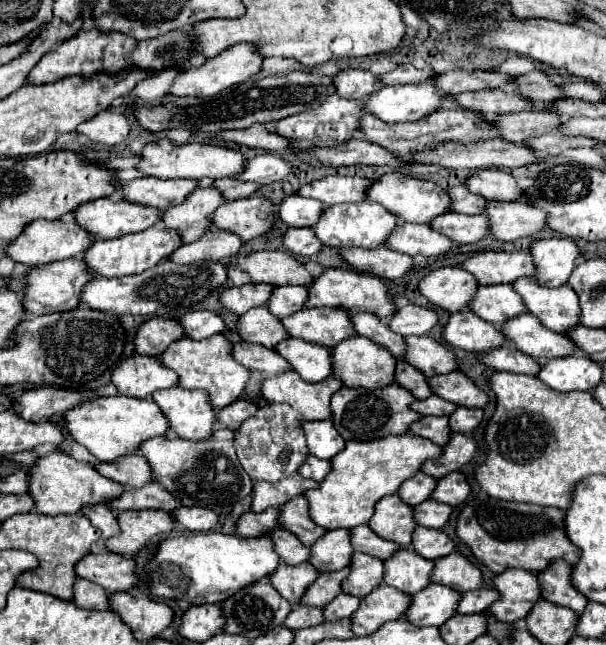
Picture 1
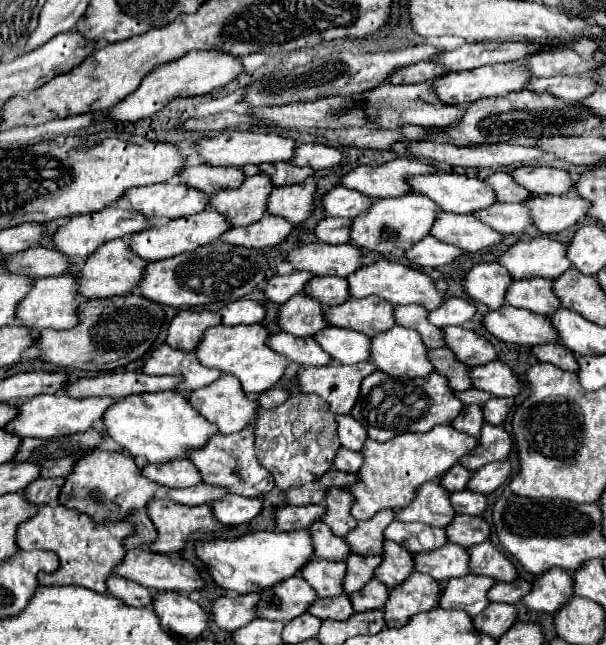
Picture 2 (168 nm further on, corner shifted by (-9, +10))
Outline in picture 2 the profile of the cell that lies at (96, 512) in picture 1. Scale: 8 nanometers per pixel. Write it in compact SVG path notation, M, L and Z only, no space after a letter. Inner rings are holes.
M142 509L142 511L134 511L134 513L128 517L128 521L132 523L132 527L134 527L136 533L124 539L124 547L126 547L126 549L134 549L134 547L138 547L138 545L144 545L144 543L156 539L156 529L154 529L154 525L152 525L152 521L148 519L148 515L146 515L144 509Z

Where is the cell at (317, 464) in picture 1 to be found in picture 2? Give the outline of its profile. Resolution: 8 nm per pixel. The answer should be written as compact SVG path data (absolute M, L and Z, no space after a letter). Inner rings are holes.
M340 447L338 453L336 453L336 457L334 457L334 469L356 473L358 467L360 467L360 453L348 451L348 449Z

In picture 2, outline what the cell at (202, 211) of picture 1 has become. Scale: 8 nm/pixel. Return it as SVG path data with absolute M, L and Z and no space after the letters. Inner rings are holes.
M268 175L246 177L240 187L210 195L208 207L222 213L232 227L244 227L266 215L266 199L272 187Z

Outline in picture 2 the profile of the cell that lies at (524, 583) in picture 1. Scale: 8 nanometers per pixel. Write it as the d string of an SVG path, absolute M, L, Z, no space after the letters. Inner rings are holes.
M554 567L532 579L532 589L522 599L522 603L532 611L554 613L570 597L572 597L572 575L568 583L568 571Z

